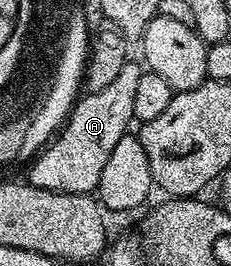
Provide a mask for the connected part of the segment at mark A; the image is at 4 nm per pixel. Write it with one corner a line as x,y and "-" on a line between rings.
128,62
124,70
120,70
120,75
109,86
104,86
104,90
86,92
73,105
61,131
34,156
28,183
53,192
90,194
97,189
108,154
116,150
116,142
127,135
129,128
126,127
134,120
132,105
136,102
136,85
144,71
143,65
138,64

